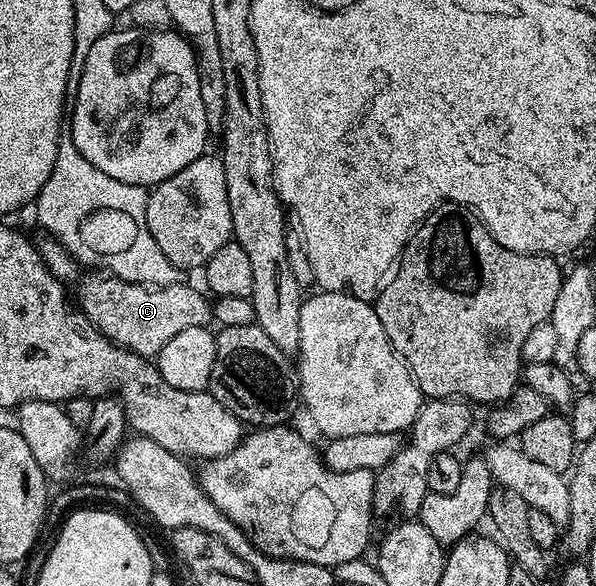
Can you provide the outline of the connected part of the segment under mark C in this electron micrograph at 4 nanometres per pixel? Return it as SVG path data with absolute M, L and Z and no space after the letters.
M44 237L44 240L39 240L38 246L45 265L55 273L57 279L69 281L68 279L77 278L74 299L75 302L76 299L80 302L77 304L84 316L111 343L118 344L126 351L154 357L162 349L162 345L166 345L166 341L171 341L173 337L178 337L182 329L208 327L213 322L213 304L209 296L203 290L200 292L198 288L191 287L191 282L150 287L142 283L127 283L111 273L80 275L81 264L65 251L59 239Z

